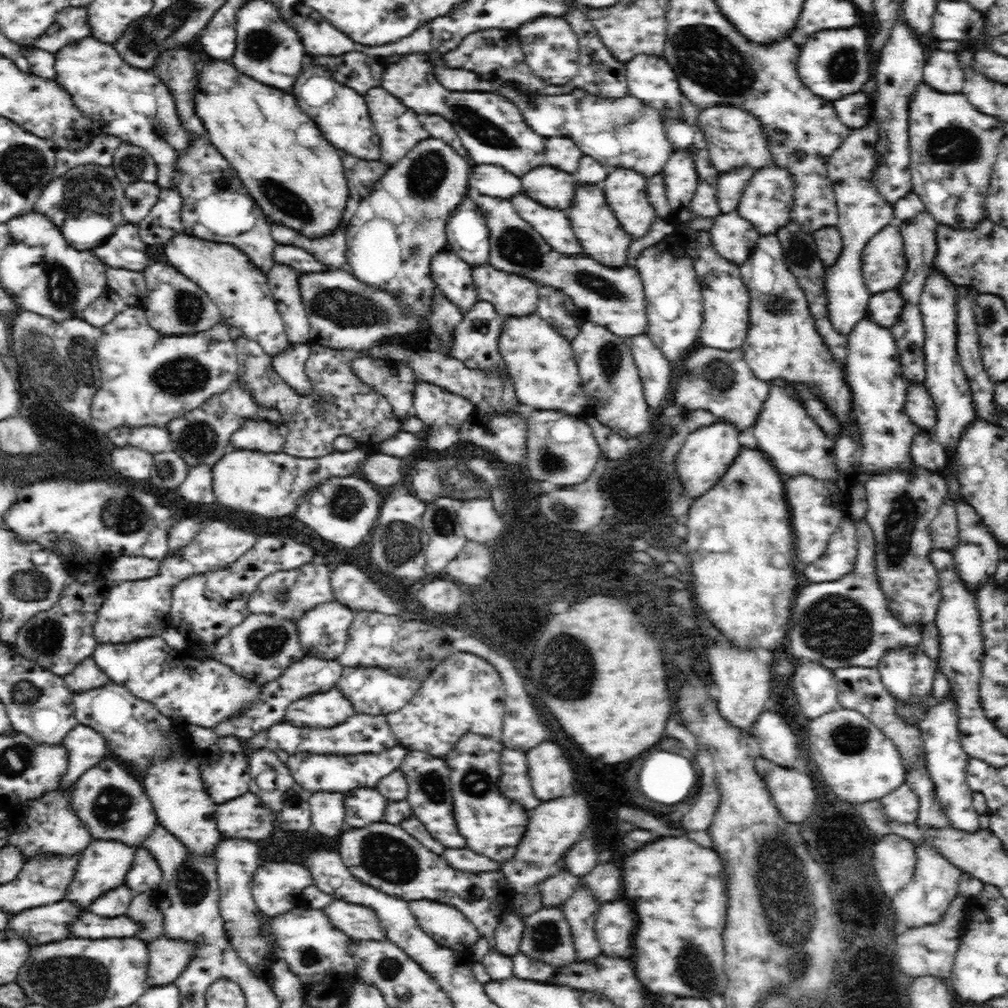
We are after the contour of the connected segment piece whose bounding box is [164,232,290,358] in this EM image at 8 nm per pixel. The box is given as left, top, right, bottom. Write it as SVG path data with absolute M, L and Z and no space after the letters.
M182 232L164 243L164 256L168 264L193 280L217 304L224 322L230 322L228 326L242 330L247 339L257 342L269 356L277 358L288 352L290 342L267 283L268 277L242 250L230 243L214 243Z

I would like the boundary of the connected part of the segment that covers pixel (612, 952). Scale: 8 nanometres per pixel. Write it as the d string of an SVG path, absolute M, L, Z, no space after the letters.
M626 902L604 903L597 910L594 932L602 952L606 956L630 956L632 954L632 934L634 934L634 914Z

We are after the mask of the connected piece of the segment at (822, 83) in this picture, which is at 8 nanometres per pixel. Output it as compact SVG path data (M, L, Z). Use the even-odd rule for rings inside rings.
M842 28L834 32L818 31L810 35L808 42L802 46L798 74L814 94L826 100L838 100L844 95L860 92L874 73L868 46L869 35L860 28Z

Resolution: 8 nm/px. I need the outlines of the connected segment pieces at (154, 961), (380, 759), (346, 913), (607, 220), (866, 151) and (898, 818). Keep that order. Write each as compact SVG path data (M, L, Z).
M158 937L148 944L147 987L173 984L174 979L185 970L196 956L192 941L170 937Z
M397 745L395 748L381 754L362 754L362 756L310 756L295 755L288 758L287 767L292 779L300 789L311 795L320 792L348 792L352 788L372 788L377 786L382 778L398 771L401 762L409 750Z
M333 899L322 909L342 932L352 939L380 940L388 938L384 927L372 908L365 905L348 904L344 900Z
M582 184L582 188L578 188L578 200L576 200L576 194L574 194L572 208L566 210L566 214L570 216L574 235L578 238L582 250L586 254L590 254L591 259L607 267L626 266L626 264L630 264L629 248L634 238L616 222L614 214L610 212L610 208L606 204L604 192L600 188L602 188L600 184L598 186Z
M868 121L862 128L854 129L845 138L838 152L826 160L829 179L833 184L835 200L839 212L838 224L835 228L842 236L842 252L837 263L826 267L825 293L829 320L837 332L847 337L851 329L868 312L867 304L872 294L866 289L865 279L861 271L862 252L866 244L886 225L894 223L893 207L880 196L872 186L872 171L876 166L876 155L873 144L877 139L875 122Z
M902 783L888 795L881 798L882 809L888 819L901 823L918 820L919 798L910 784Z

